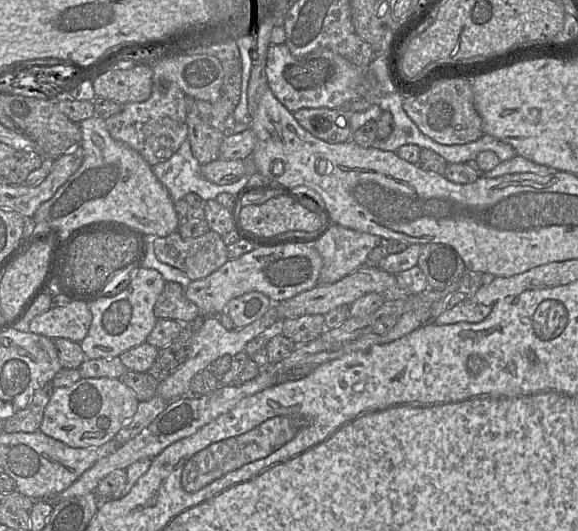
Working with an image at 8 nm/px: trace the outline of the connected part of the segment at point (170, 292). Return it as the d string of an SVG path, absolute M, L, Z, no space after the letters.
M166 282L153 310L157 319L172 319L183 324L201 315L199 307L186 297L185 288L177 282Z

